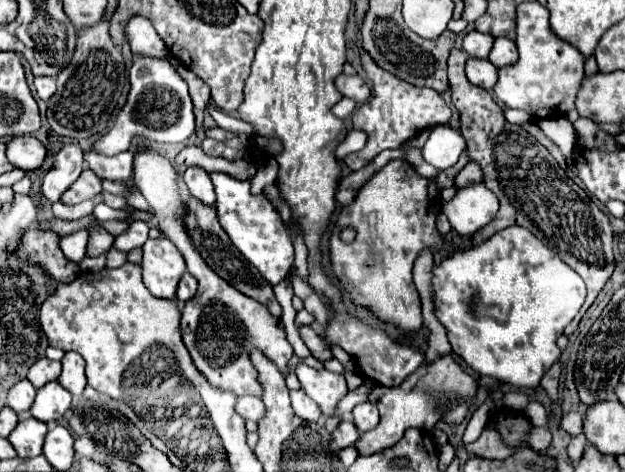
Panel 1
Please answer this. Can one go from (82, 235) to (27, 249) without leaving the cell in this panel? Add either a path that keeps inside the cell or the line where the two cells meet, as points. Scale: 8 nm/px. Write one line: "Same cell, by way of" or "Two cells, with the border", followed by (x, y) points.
Two cells, with the border (61, 236), (61, 238), (59, 239), (59, 247), (62, 249), (64, 256), (68, 258), (68, 260), (71, 260), (73, 263), (79, 265)

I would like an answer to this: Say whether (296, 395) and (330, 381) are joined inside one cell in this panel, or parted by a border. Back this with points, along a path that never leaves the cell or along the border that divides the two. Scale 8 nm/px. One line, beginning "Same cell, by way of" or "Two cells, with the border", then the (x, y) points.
Two cells, with the border (302, 389), (307, 394), (307, 397), (310, 397), (311, 401), (314, 401), (315, 405), (319, 406), (319, 409), (322, 411), (323, 418)

